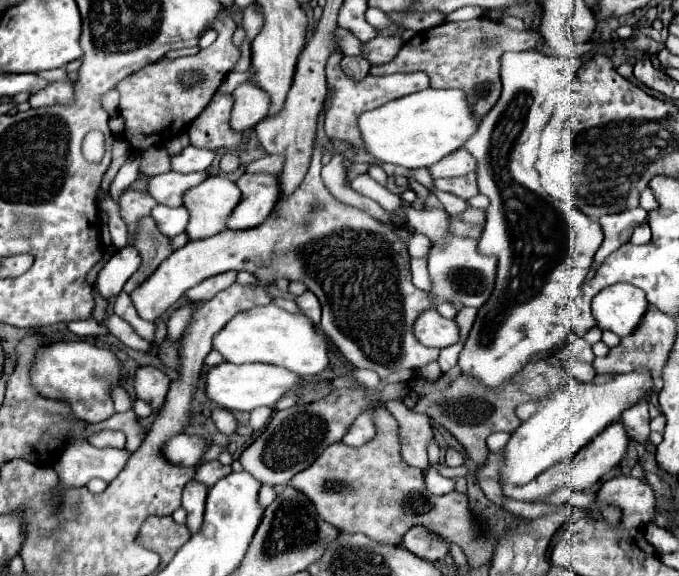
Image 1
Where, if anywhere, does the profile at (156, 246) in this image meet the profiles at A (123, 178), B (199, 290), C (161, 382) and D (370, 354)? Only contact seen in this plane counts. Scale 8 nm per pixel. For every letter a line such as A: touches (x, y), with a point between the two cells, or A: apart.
A: apart
B: apart
C: apart
D: touches (152, 273)

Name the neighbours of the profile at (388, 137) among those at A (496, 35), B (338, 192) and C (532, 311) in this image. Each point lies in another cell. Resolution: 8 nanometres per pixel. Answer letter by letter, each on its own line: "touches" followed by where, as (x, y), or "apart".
A: touches (466, 96)
B: apart
C: touches (473, 134)

